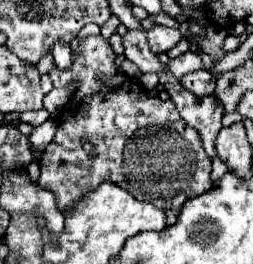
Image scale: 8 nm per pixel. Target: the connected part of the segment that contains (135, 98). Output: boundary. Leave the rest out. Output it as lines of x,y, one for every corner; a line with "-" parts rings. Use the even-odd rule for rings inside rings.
88,37
80,41
80,49
74,53
74,65
68,71
58,71
56,67
50,71
50,79
54,87
66,87
74,77
78,79
76,91
72,95
72,103
76,109
72,121
60,123
56,137
44,149
44,157
40,161
40,179
38,185
48,189
56,197
56,205
62,213
70,211
80,197
94,191
102,183
114,183
126,189
140,201
160,205
160,189
158,189
158,173
186,173
190,175
186,189
182,191
186,199
202,195
212,187
212,161
202,147
202,139
196,129
188,127
180,117
176,105
168,99
150,97
144,87
124,75
114,65
114,51
106,39
-
98,73
108,75
108,83
100,83
96,79
-
90,141
96,145
96,159
92,159
90,173
90,157
84,153
82,145

